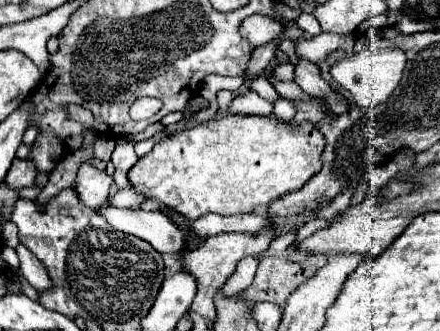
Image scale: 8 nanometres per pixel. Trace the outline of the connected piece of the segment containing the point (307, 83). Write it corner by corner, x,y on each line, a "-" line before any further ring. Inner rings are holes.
302,58
302,60
296,64
296,78
294,78
294,82
296,82
306,94
324,100
336,116
348,112
348,108
350,108
348,100
342,98
326,80
322,80
320,70
318,70
316,64
312,64
312,62
308,62
308,60

